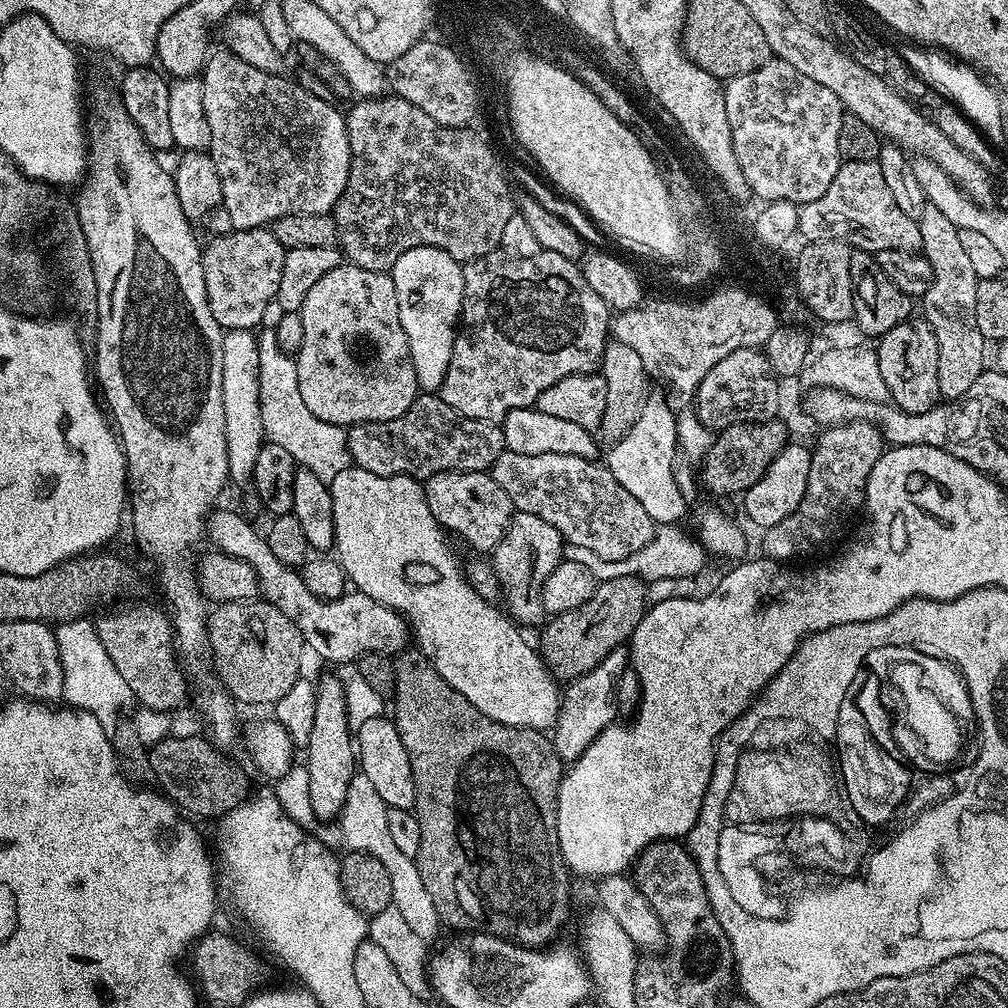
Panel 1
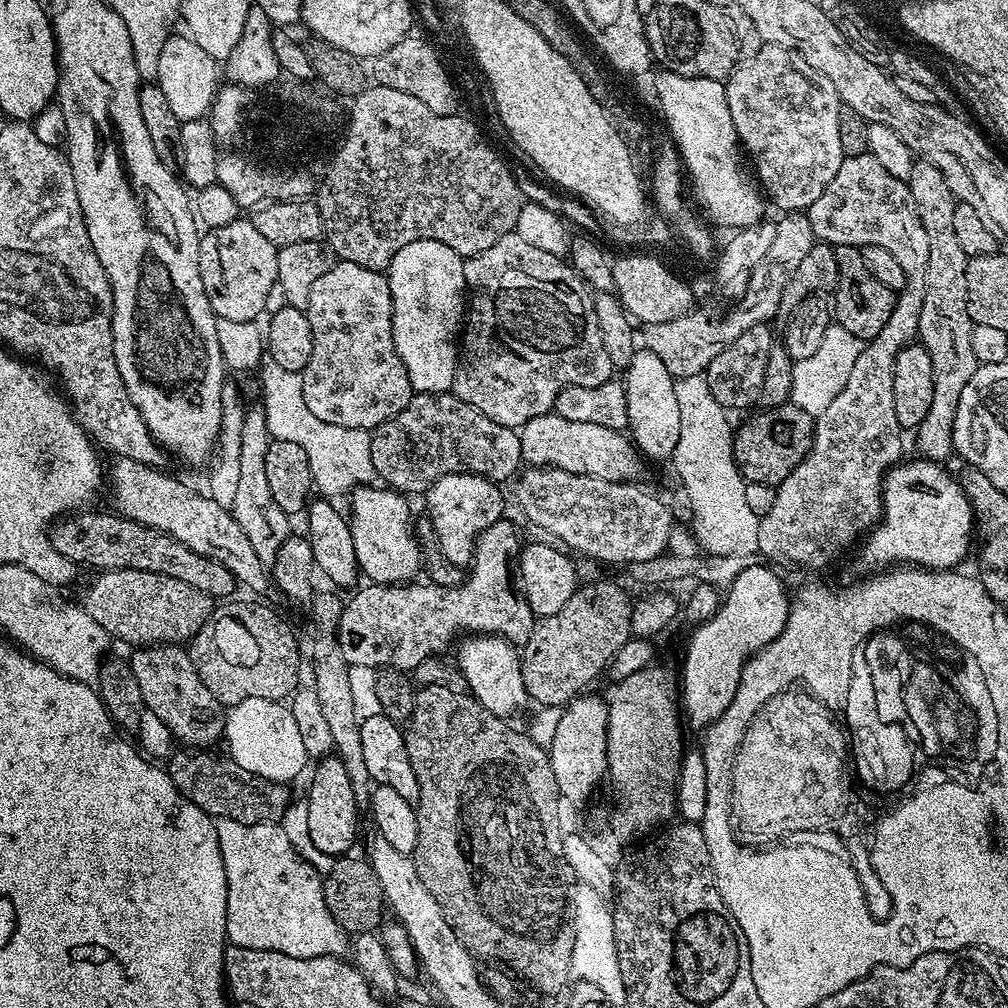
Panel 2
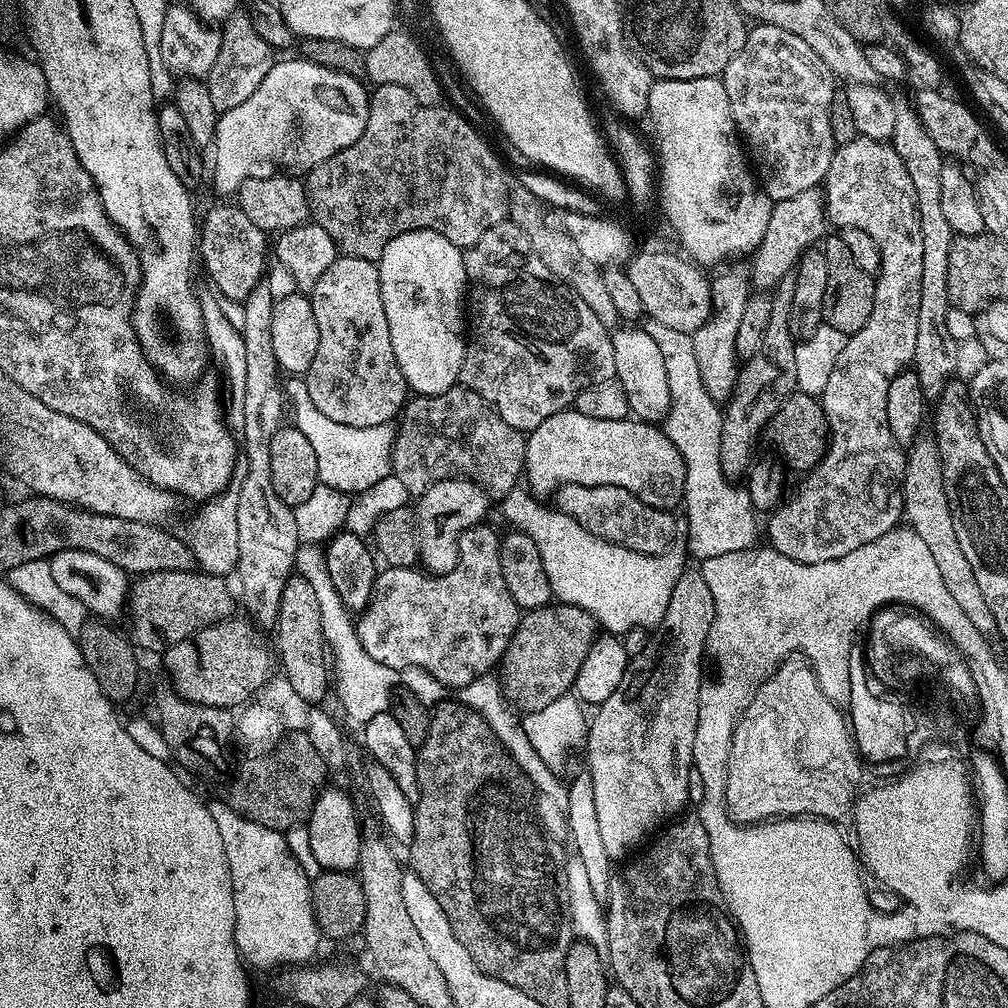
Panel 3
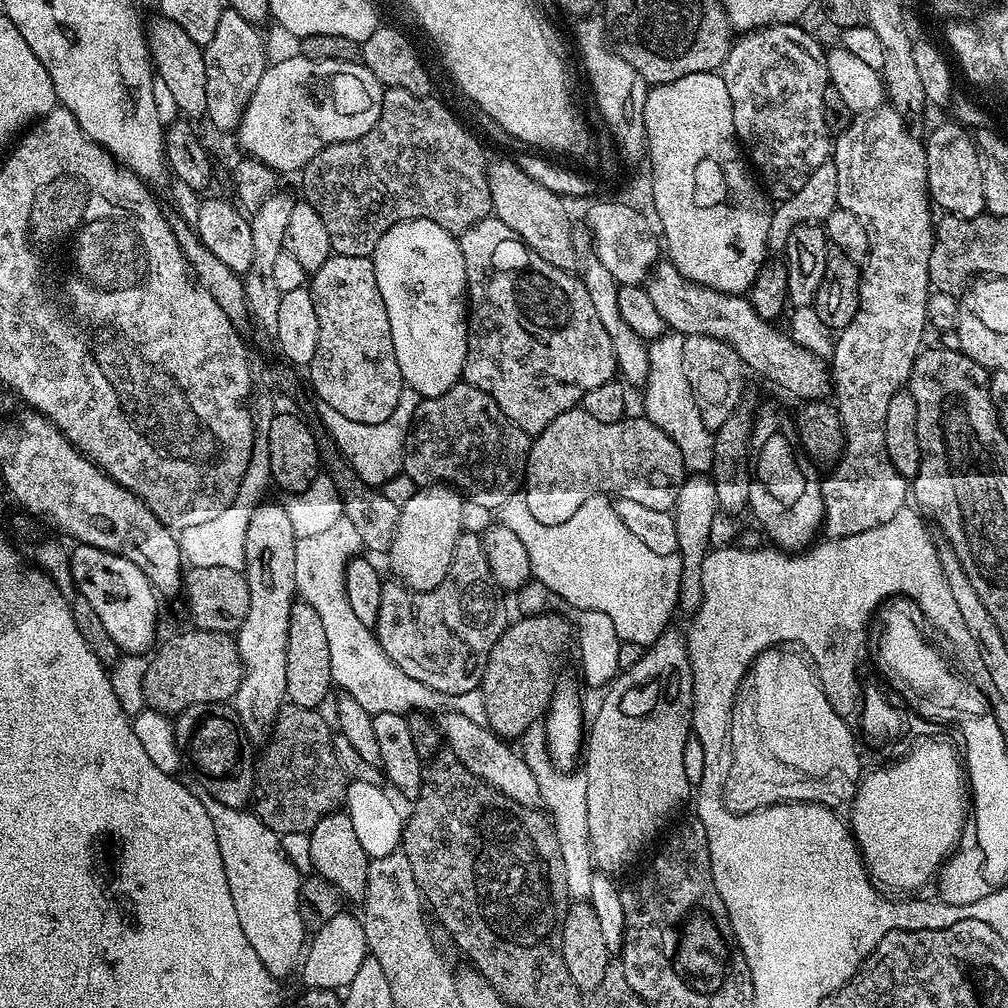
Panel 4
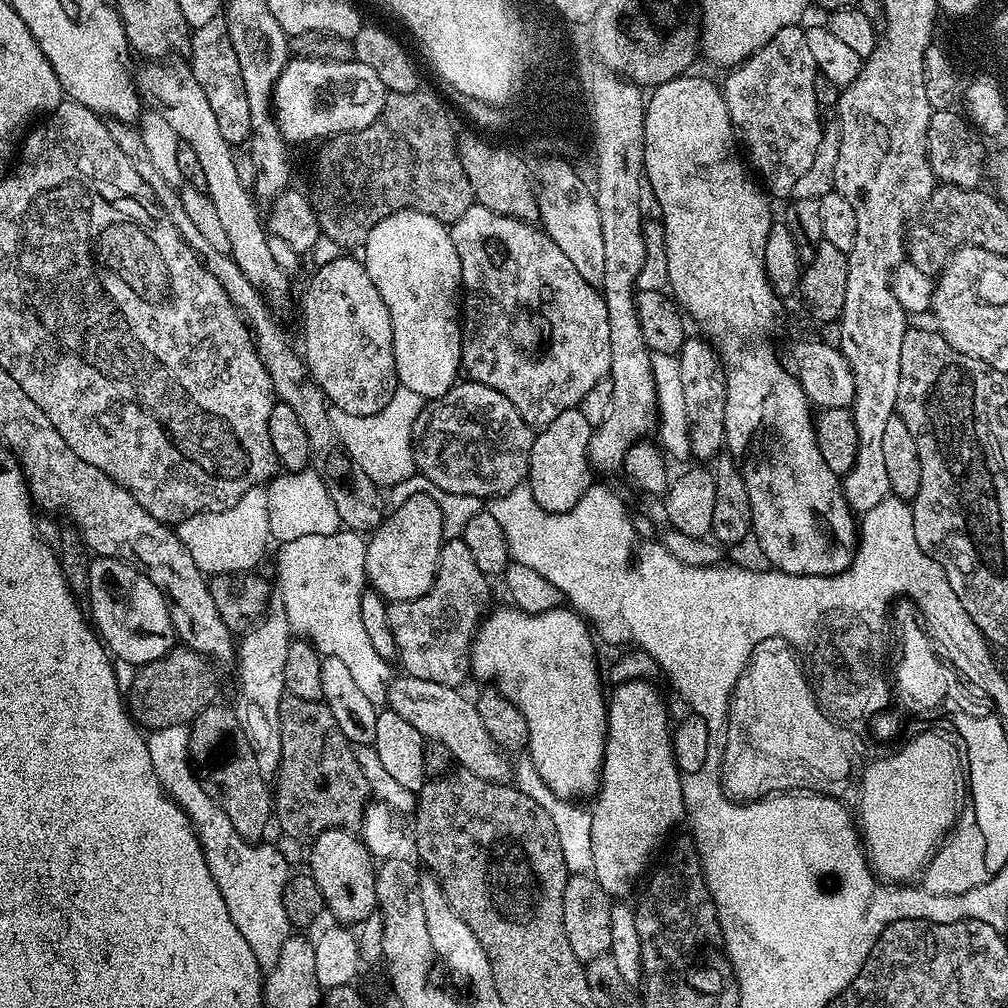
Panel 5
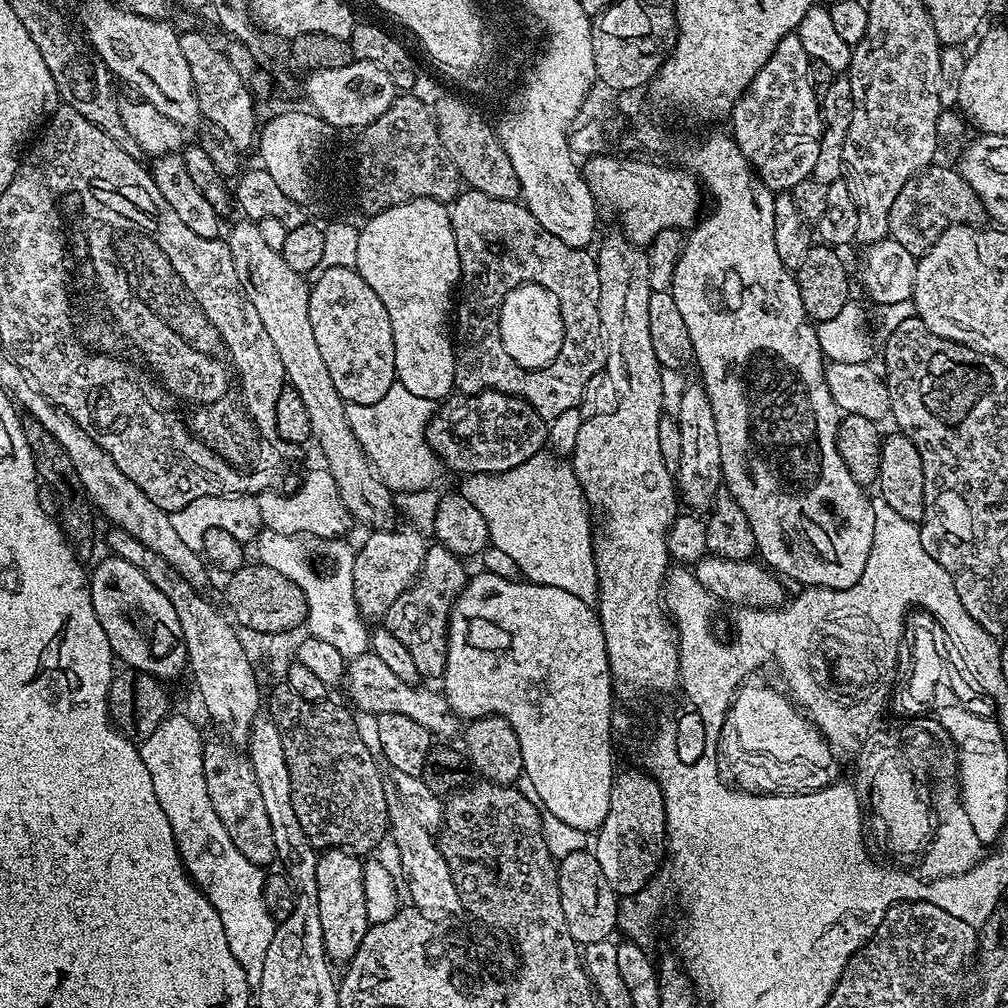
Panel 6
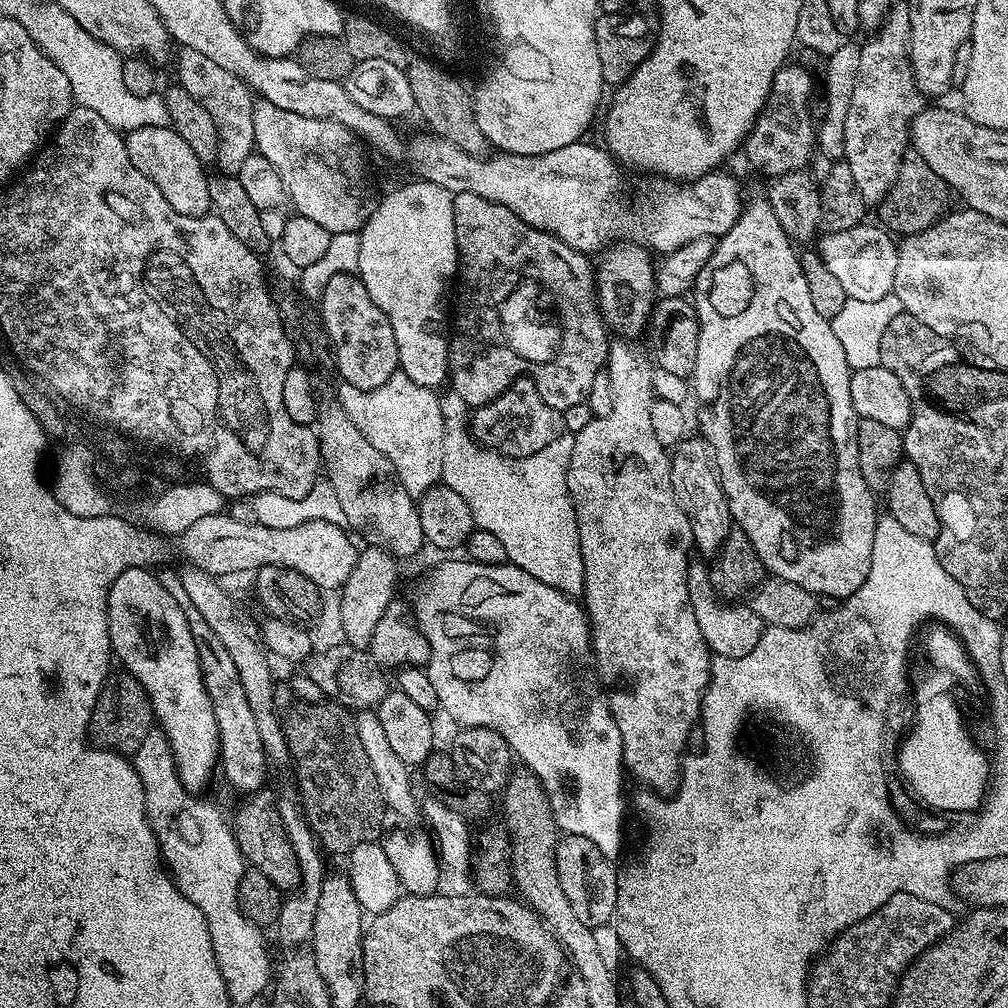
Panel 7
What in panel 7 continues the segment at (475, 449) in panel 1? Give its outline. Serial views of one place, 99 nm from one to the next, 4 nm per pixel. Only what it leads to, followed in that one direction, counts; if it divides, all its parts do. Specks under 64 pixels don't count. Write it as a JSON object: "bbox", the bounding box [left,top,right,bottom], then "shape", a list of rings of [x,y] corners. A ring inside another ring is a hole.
{"bbox":[470,376,565,458],"shape":[[[520,376],[498,398],[475,409],[470,416],[470,431],[479,444],[501,452],[503,456],[522,458],[538,454],[554,438],[565,435],[564,413],[547,402],[542,402],[536,384],[529,376]]]}

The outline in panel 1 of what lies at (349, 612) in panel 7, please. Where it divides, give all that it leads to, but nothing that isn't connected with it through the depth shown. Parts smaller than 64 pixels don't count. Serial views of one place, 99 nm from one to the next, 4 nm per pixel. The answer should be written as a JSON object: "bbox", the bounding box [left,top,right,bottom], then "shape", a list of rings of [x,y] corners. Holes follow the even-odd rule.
{"bbox":[424,472,514,554],"shape":[[[439,472],[427,477],[424,493],[441,528],[461,536],[480,554],[491,553],[502,542],[514,515],[510,494],[488,472]]]}

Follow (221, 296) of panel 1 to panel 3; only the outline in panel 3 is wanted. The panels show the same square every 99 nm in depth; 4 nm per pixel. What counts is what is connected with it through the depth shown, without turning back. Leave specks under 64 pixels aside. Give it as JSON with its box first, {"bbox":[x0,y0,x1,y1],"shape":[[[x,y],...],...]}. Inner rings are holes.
{"bbox":[198,202,270,302],"shape":[[[220,202],[217,208],[209,210],[202,216],[198,228],[198,256],[204,259],[204,268],[208,271],[207,278],[216,291],[243,302],[266,276],[270,264],[269,237],[242,210],[232,202]]]}

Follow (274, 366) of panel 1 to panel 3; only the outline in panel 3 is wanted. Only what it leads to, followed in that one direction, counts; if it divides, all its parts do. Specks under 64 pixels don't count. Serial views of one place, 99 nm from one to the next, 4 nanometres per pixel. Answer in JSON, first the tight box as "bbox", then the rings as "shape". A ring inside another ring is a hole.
{"bbox":[286,378,396,494],"shape":[[[292,378],[286,384],[286,396],[290,401],[290,416],[294,426],[306,434],[314,455],[318,458],[318,474],[321,484],[336,488],[340,492],[357,494],[369,490],[370,486],[386,478],[392,471],[392,442],[396,439],[396,428],[392,424],[382,426],[342,426],[326,418],[308,397],[308,385],[303,379]]]}

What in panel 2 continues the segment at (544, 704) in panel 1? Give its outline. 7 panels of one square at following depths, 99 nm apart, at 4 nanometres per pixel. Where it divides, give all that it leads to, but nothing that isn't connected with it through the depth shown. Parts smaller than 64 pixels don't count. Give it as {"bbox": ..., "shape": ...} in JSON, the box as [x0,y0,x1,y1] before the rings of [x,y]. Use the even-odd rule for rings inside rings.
{"bbox":[350,486,530,718],"shape":[[[360,486],[351,493],[350,523],[361,573],[373,584],[403,584],[422,568],[422,548],[414,531],[414,513],[401,493],[387,487]],[[483,634],[469,635],[467,638],[461,639],[459,644],[460,668],[464,671],[465,678],[468,679],[467,691],[478,703],[486,706],[486,710],[490,710],[490,714],[512,718],[512,715],[524,703],[529,703],[530,697],[522,682],[521,653],[518,651],[517,645],[510,643],[502,636]]]}

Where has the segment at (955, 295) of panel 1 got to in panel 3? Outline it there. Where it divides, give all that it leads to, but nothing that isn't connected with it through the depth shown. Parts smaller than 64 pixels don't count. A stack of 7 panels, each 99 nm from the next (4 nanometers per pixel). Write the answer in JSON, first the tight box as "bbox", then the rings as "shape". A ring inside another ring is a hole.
{"bbox":[891,107,995,633],"shape":[[[897,107],[894,118],[894,134],[891,138],[892,149],[902,158],[910,182],[914,182],[916,209],[920,215],[922,230],[922,302],[918,310],[918,346],[914,346],[912,364],[918,374],[924,391],[925,401],[935,402],[944,395],[956,367],[960,364],[961,345],[952,340],[947,330],[948,302],[948,263],[954,234],[950,222],[942,215],[942,166],[946,157],[930,138],[926,126],[922,126],[915,107]],[[917,438],[907,449],[902,495],[904,497],[903,519],[907,527],[913,528],[918,538],[926,542],[930,555],[934,557],[934,562],[942,573],[942,582],[946,582],[946,590],[950,590],[954,602],[962,606],[962,614],[966,614],[966,618],[970,618],[970,622],[974,622],[974,626],[978,626],[980,632],[995,633],[994,614],[990,606],[986,606],[986,598],[982,598],[982,590],[978,587],[978,578],[974,578],[974,570],[962,551],[962,545],[958,542],[958,534],[954,534],[954,518],[950,510],[948,495],[944,489],[942,458],[935,439]]]}

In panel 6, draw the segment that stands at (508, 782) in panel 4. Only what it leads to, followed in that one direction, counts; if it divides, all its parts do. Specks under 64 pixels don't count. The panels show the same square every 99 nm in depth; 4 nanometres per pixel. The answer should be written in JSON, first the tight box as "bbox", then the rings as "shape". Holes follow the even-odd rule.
{"bbox":[346,651,458,738],"shape":[[[372,651],[363,652],[361,656],[353,656],[346,664],[346,685],[348,696],[364,712],[372,712],[373,717],[382,714],[406,714],[406,718],[414,718],[418,726],[426,726],[426,730],[436,738],[452,738],[456,732],[458,717],[448,705],[443,691],[425,686],[417,686],[402,682]]]}

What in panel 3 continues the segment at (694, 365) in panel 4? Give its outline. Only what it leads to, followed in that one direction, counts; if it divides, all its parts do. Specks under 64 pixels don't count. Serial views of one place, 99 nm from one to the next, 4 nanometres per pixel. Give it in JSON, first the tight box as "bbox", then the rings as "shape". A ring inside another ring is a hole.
{"bbox":[691,262,752,402],"shape":[[[732,262],[721,267],[715,277],[711,277],[712,285],[712,317],[691,333],[694,346],[694,358],[698,358],[698,370],[702,378],[702,386],[706,386],[706,394],[718,402],[727,402],[736,388],[738,375],[738,357],[736,339],[738,326],[742,326],[742,313],[746,310],[746,302],[750,295],[752,269],[747,263]]]}

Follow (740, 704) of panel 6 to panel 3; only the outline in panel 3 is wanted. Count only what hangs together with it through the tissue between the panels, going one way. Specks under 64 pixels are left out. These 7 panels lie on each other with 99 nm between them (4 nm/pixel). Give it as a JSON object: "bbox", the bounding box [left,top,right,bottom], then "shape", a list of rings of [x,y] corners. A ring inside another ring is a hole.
{"bbox":[724,658,859,826],"shape":[[[789,658],[772,671],[736,724],[724,805],[733,822],[741,826],[794,816],[829,820],[856,804],[853,785],[859,761],[848,723],[822,694],[816,671],[803,658]]]}

